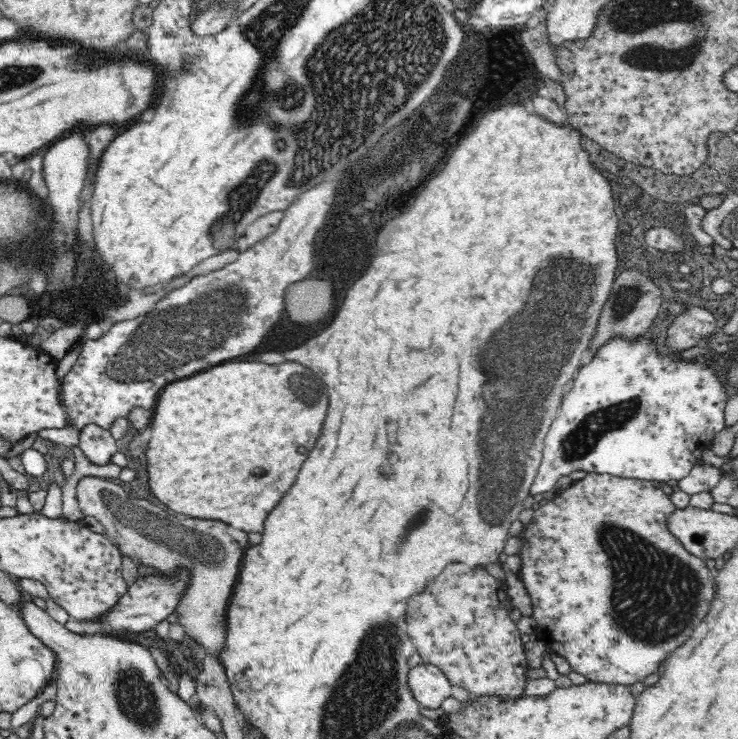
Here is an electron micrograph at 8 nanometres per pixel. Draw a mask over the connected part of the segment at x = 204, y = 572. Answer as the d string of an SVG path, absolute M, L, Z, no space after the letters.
M82 477L77 484L77 499L85 516L94 516L106 530L106 537L119 548L120 552L130 557L135 564L143 564L156 568L162 575L177 573L178 569L186 567L190 571L190 584L186 586L180 604L176 606L177 622L180 623L186 634L190 634L196 642L200 642L210 654L204 660L204 674L198 678L226 678L224 670L220 668L218 654L224 646L224 632L222 632L222 614L226 612L228 598L234 588L234 580L240 572L240 556L244 556L244 548L225 532L228 526L219 520L198 520L198 518L178 518L172 516L168 510L162 510L160 504L152 504L152 500L134 500L120 485L112 483L102 477Z

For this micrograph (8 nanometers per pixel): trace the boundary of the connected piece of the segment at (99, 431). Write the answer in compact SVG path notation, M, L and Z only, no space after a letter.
M88 424L84 426L84 430L80 430L79 447L96 466L110 463L110 458L118 452L116 440L110 435L110 431L95 424Z

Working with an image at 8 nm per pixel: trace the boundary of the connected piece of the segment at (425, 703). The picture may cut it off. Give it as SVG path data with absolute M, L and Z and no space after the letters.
M419 663L408 672L408 687L414 699L425 708L438 708L452 696L452 683L440 669L430 663Z

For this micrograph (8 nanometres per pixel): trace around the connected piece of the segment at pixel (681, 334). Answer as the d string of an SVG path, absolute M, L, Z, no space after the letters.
M690 306L678 314L668 328L666 346L672 354L703 343L704 336L716 331L716 318L705 308Z

